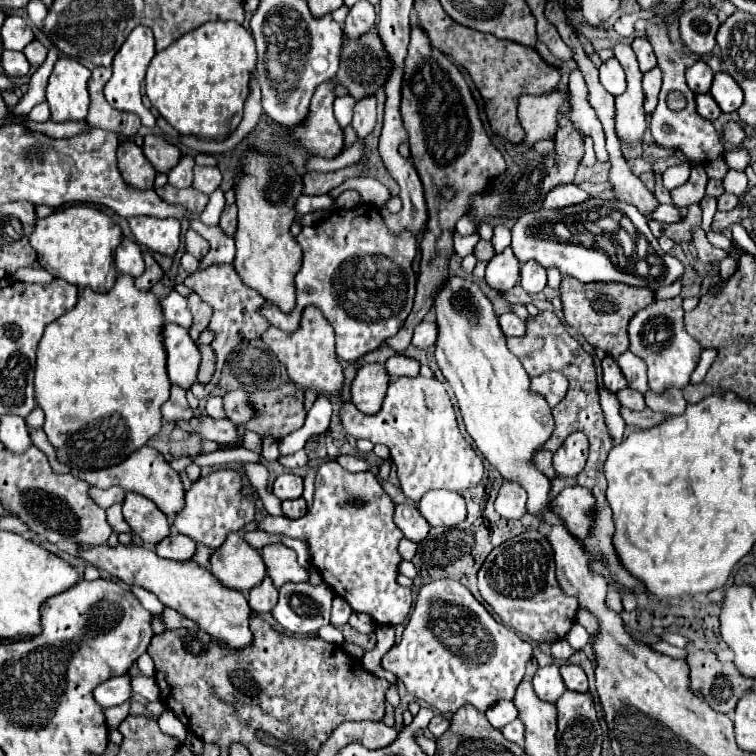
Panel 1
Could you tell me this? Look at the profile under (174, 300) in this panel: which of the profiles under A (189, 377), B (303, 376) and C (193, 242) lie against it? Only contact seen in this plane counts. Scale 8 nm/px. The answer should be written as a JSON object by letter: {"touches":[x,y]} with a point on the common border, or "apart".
{"A":{"touches":[178,325]},"B":"apart","C":"apart"}

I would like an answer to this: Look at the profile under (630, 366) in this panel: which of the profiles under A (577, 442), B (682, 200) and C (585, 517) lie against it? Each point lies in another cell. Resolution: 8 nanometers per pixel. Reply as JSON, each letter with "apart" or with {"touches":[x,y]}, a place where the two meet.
{"A":"apart","B":"apart","C":"apart"}

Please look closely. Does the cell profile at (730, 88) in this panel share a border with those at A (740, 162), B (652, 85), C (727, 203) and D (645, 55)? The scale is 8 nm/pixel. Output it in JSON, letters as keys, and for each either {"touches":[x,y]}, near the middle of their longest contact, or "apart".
{"A":"apart","B":"apart","C":"apart","D":"apart"}

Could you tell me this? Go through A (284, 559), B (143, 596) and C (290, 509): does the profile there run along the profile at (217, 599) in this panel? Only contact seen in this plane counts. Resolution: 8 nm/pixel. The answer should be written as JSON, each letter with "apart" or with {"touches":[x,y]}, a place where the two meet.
{"A":"apart","B":{"touches":[150,591]},"C":"apart"}

